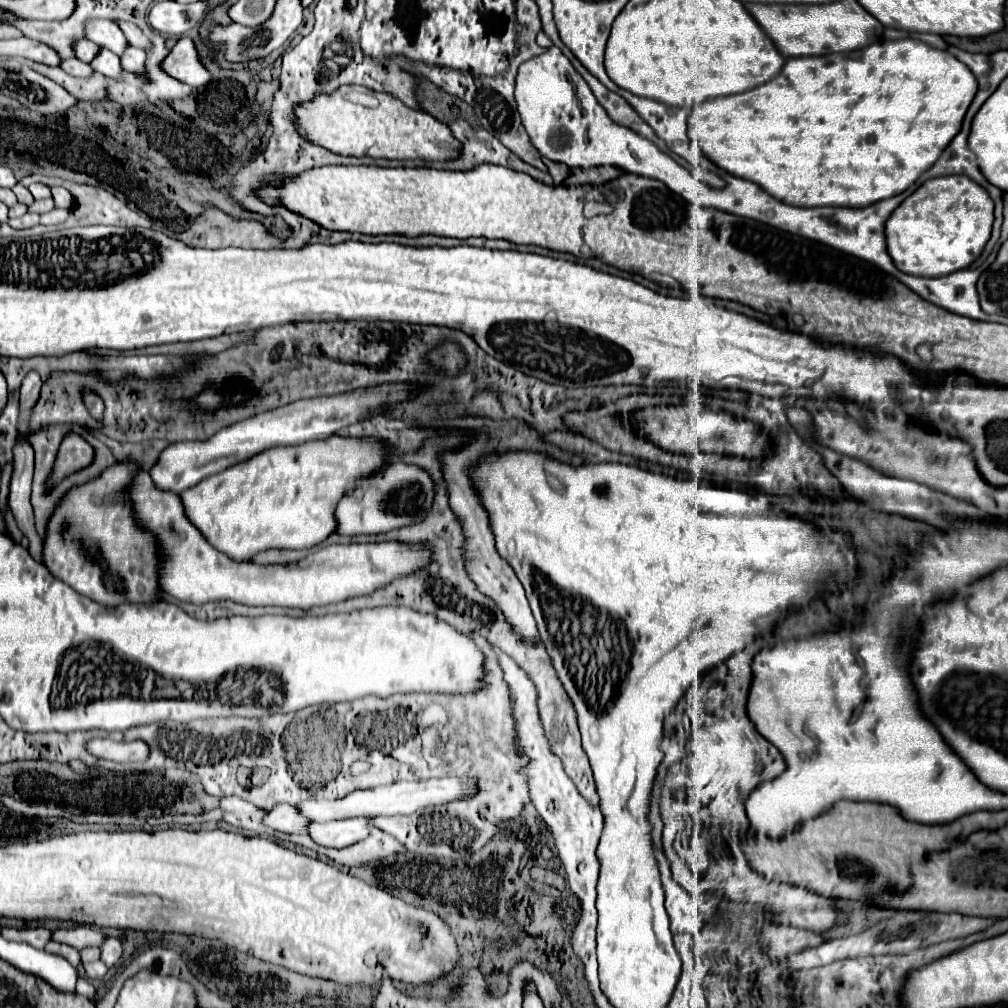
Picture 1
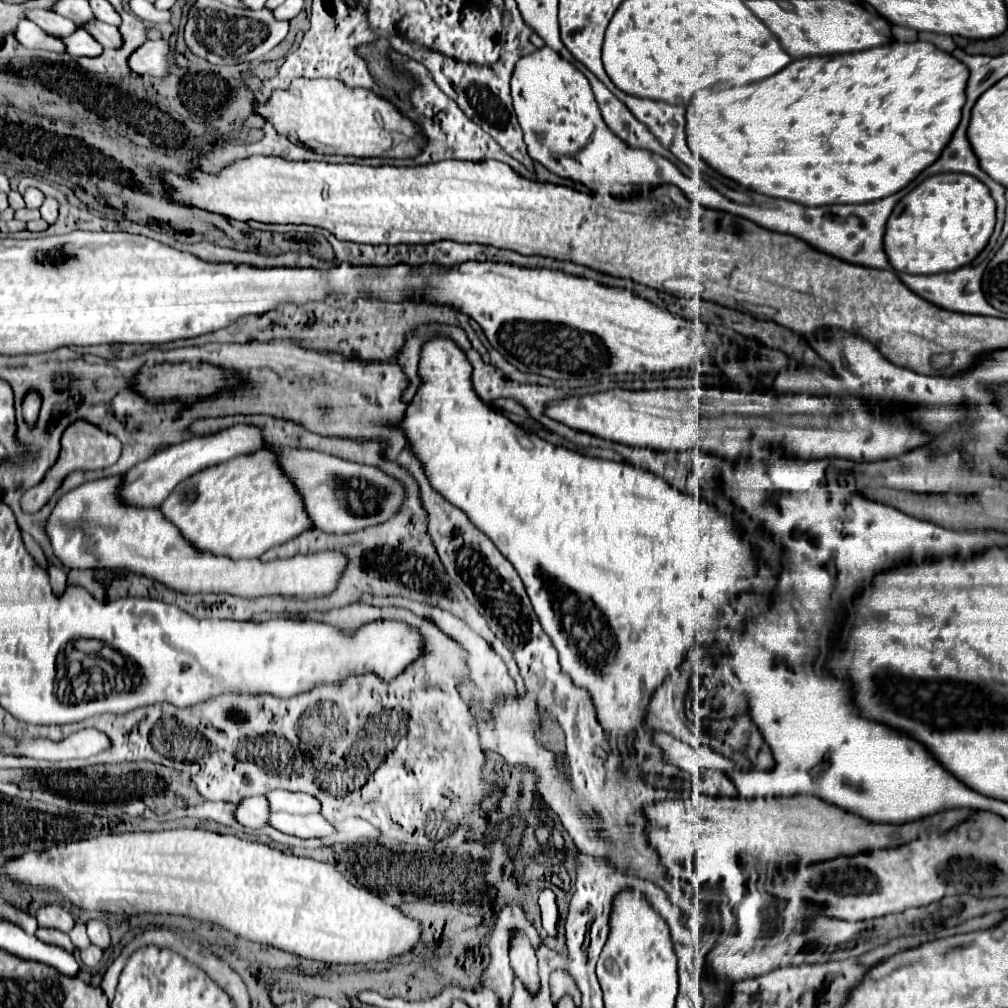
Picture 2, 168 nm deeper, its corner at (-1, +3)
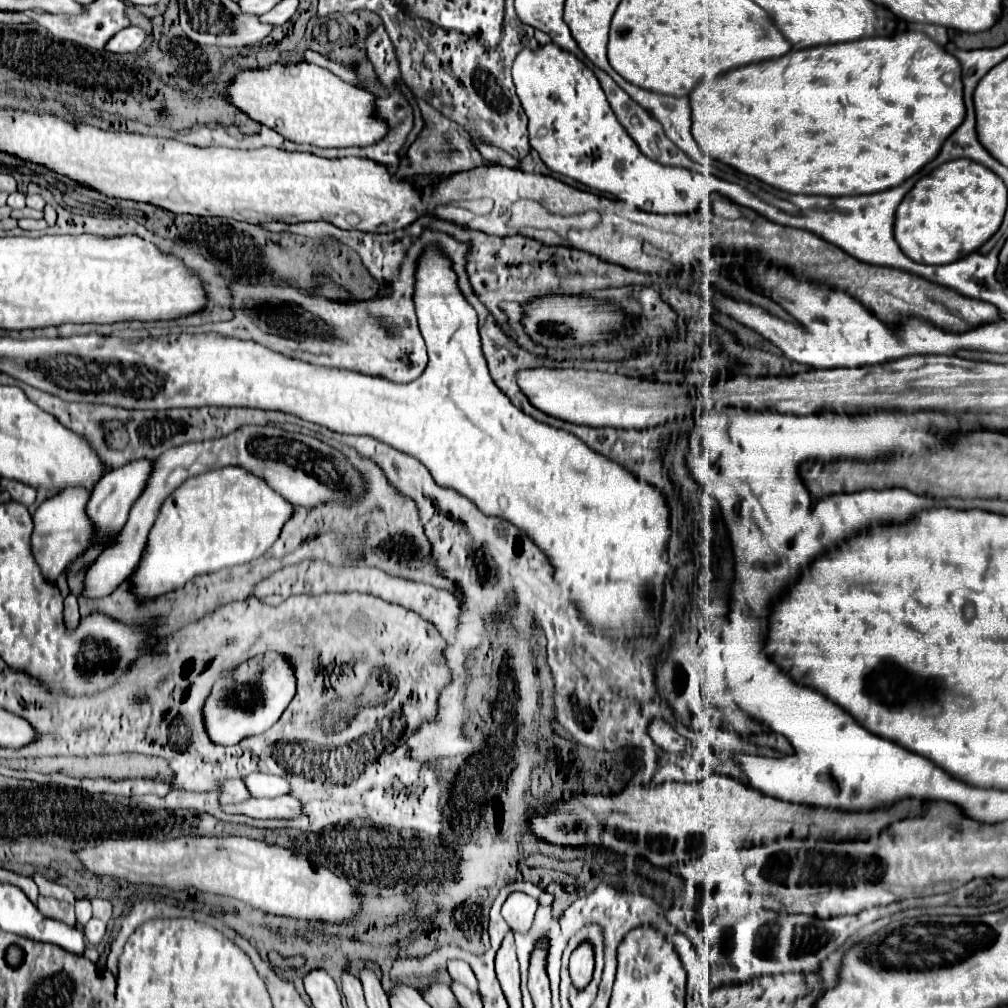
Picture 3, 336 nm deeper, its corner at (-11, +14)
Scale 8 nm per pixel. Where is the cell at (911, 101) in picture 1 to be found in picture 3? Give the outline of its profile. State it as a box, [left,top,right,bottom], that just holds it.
[690,32,964,196]

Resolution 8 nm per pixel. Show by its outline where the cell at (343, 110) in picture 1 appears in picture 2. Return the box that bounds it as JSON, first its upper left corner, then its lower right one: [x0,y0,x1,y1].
[254,79,422,157]

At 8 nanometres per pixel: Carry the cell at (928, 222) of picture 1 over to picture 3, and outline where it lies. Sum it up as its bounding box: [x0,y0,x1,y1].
[896,158,1006,264]

